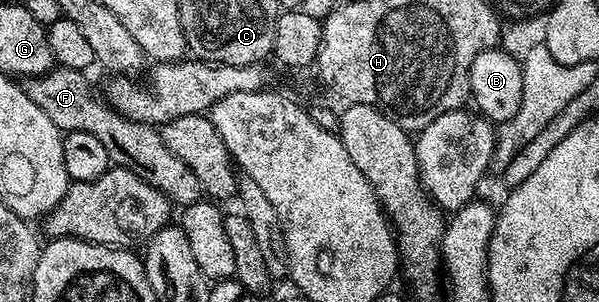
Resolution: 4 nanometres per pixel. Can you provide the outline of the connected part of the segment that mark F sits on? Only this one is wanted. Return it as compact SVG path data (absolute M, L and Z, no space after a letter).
M55 67L40 77L25 78L21 87L63 134L84 131L84 135L93 135L103 145L104 151L108 151L111 162L117 168L140 175L144 183L156 187L156 191L169 197L175 206L185 207L203 200L204 190L200 179L196 179L192 167L188 167L184 159L172 155L172 151L164 147L161 132L153 125L145 125L120 115L105 100L97 101L86 82L86 76L81 69Z

